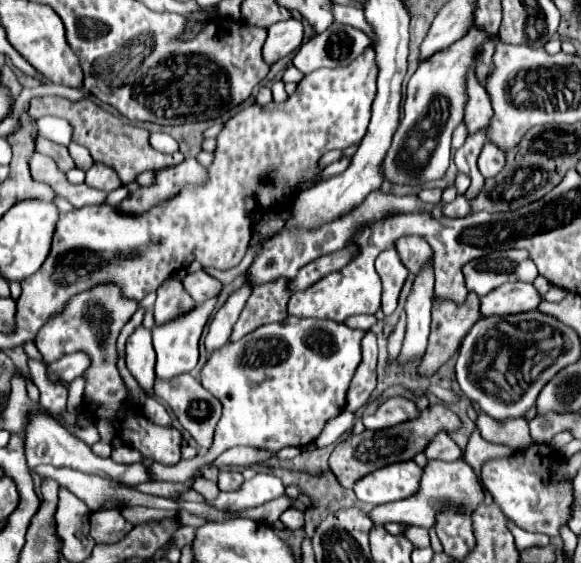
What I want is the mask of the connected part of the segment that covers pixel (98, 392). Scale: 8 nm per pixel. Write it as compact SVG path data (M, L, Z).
M98 285L86 293L76 295L68 305L62 315L56 319L50 319L38 333L36 337L36 347L44 355L46 363L54 363L62 355L74 353L74 351L84 351L90 355L92 365L84 373L86 377L86 391L84 395L92 399L96 405L94 415L96 417L106 417L112 421L116 435L124 441L124 445L138 449L146 459L164 463L164 465L176 465L180 457L180 443L182 435L178 429L168 429L154 425L148 421L140 409L128 403L128 389L116 369L116 339L120 335L120 329L128 323L128 319L134 315L138 309L136 301L122 299L120 289L114 285Z

